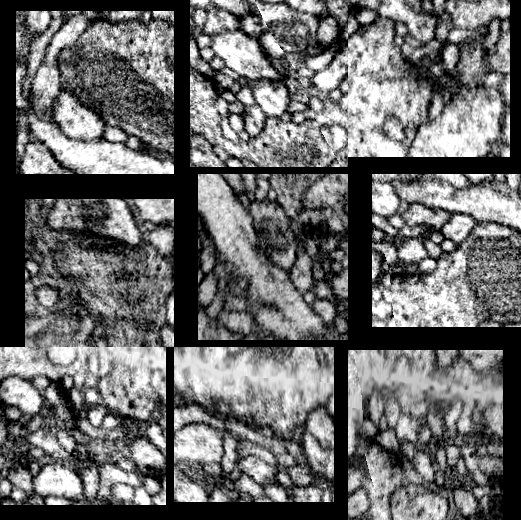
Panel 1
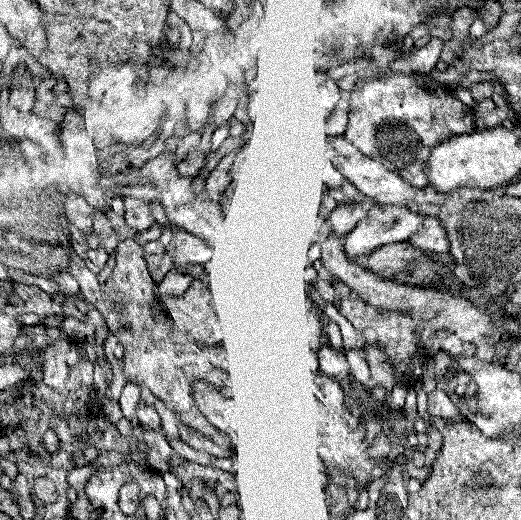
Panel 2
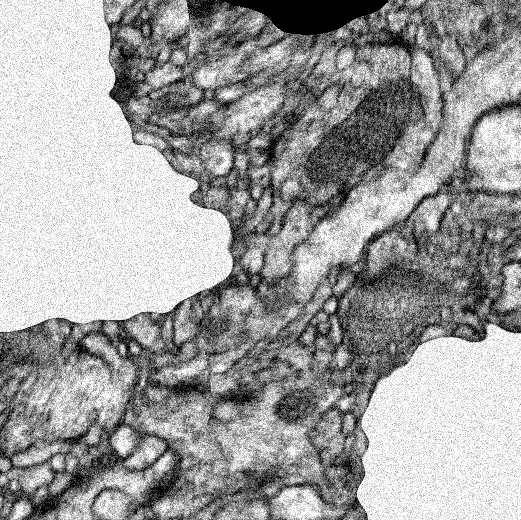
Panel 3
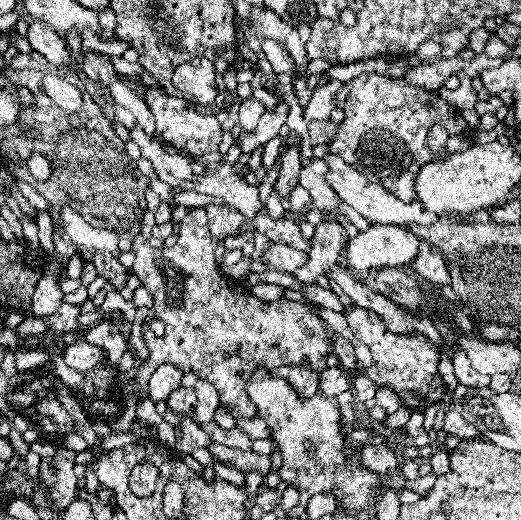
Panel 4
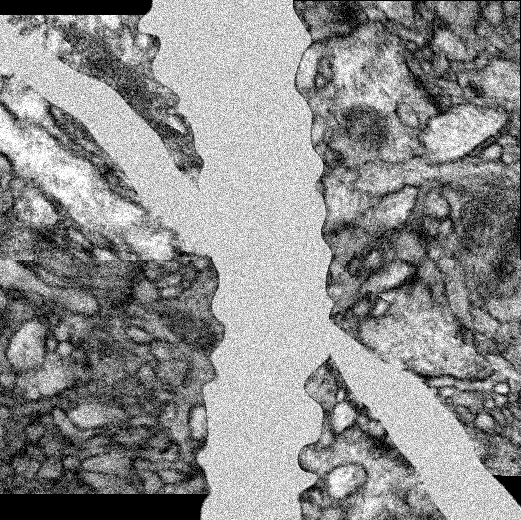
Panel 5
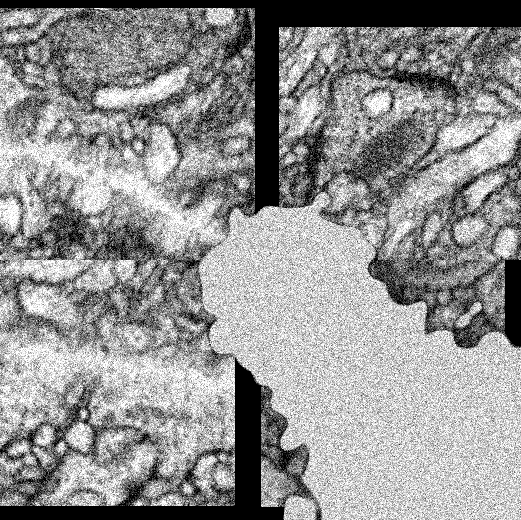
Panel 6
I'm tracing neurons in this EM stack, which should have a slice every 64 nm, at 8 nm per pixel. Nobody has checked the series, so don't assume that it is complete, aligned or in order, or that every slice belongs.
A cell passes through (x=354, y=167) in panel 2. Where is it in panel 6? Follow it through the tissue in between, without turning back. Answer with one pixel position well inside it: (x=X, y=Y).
(x=58, y=265)

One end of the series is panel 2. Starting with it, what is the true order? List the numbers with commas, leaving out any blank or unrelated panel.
2, 4, 6, 5, 3, 1

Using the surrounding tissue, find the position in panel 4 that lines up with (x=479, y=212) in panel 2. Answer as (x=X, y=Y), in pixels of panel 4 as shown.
(x=470, y=238)

